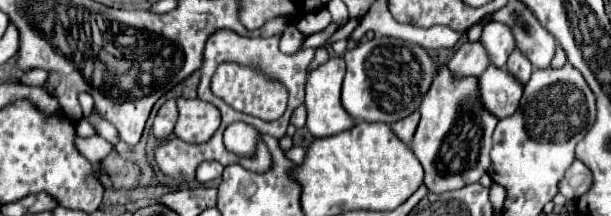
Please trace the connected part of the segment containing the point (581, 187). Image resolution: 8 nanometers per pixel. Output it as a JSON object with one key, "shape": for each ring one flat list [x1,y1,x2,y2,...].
{"shape":[[574,161,568,169,564,179,558,183,558,191,564,197,580,197,586,193,590,185,590,169,582,161]]}

